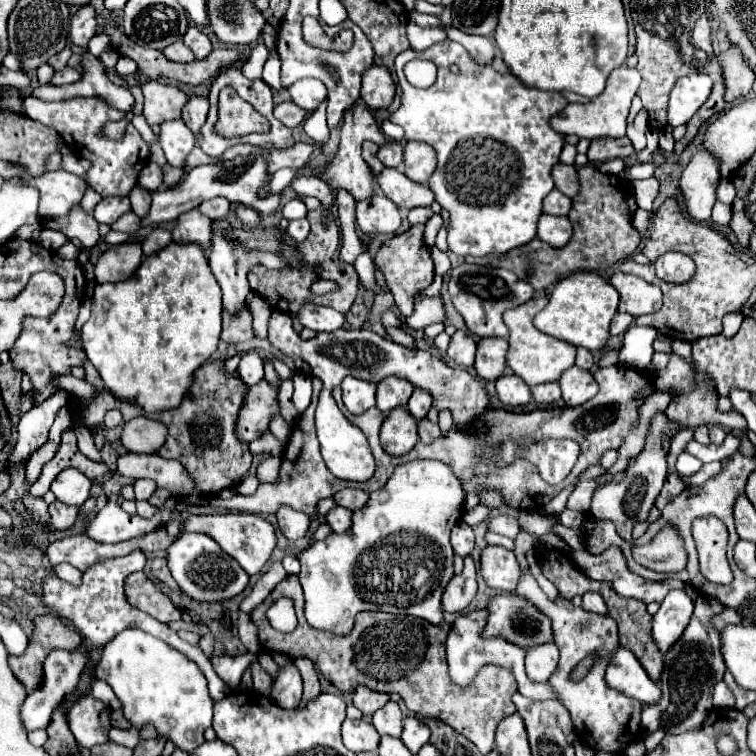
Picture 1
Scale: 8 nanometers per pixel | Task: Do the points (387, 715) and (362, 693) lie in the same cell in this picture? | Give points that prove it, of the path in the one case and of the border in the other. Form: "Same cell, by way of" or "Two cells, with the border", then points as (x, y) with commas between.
Two cells, with the border (370, 718), (380, 708), (382, 708), (382, 706), (385, 706), (390, 700)

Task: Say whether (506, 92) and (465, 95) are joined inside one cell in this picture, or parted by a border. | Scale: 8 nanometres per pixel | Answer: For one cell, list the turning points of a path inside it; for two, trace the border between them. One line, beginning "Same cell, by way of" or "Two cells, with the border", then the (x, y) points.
Same cell, by way of (487, 90)

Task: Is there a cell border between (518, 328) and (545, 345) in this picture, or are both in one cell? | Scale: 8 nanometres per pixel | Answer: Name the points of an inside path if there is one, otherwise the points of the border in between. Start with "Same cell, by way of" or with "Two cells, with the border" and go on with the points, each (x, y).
Same cell, by way of (530, 341)

